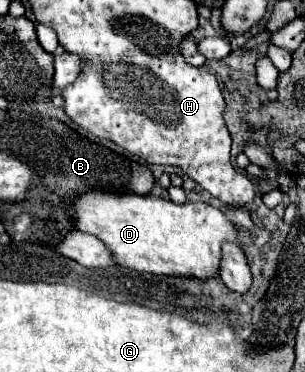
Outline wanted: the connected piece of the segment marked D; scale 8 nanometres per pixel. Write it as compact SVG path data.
M84 193L70 209L74 209L74 221L78 221L80 231L104 241L122 267L140 273L214 279L220 271L224 243L236 243L244 251L256 241L254 233L234 227L220 209L204 201L174 205L170 199L152 195Z

